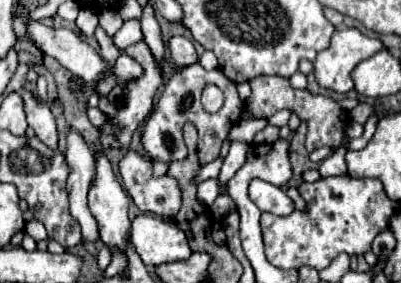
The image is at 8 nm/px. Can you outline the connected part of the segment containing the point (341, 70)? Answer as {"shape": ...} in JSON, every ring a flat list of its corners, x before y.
{"shape":[[339,28,331,36,331,46,317,54,315,58,315,78,323,88,335,92,353,90,353,68,383,50,383,42,369,38,357,28]]}

